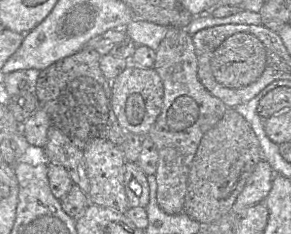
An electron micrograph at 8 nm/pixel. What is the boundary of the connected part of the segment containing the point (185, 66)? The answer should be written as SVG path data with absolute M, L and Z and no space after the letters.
M168 28L155 51L153 69L163 83L162 110L143 138L149 138L158 152L158 165L154 174L157 182L157 203L163 212L175 215L183 211L188 176L200 141L222 118L227 106L199 80L192 36L186 28Z

